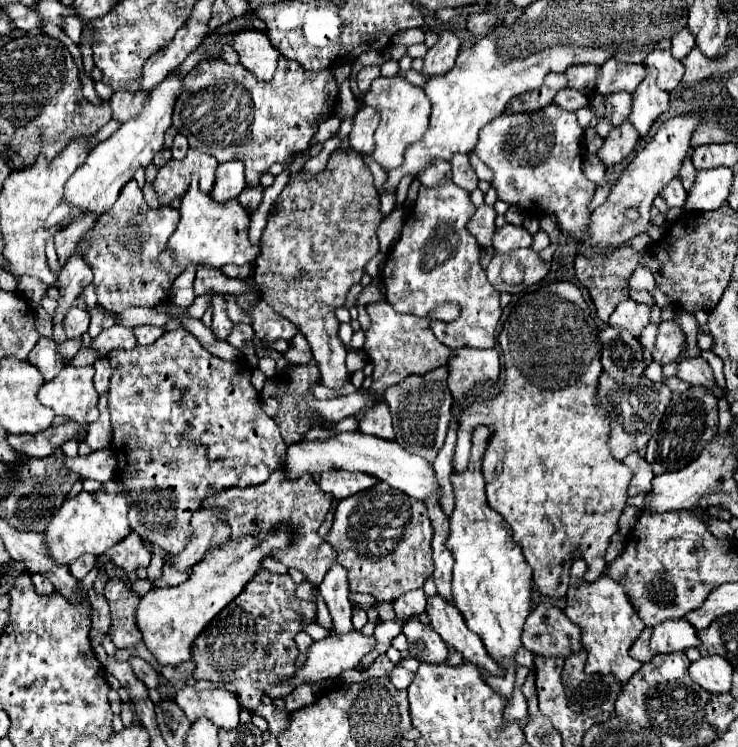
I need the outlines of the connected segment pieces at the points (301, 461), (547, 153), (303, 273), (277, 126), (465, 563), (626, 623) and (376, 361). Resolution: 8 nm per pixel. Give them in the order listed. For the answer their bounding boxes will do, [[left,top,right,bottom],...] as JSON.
[[284,431,442,501],[476,105,596,241],[254,139,382,391],[172,55,338,187],[448,427,532,699],[564,559,646,683],[364,301,452,401]]

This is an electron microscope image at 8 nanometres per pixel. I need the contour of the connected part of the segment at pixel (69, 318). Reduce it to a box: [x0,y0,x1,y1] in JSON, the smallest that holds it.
[64,307,90,339]

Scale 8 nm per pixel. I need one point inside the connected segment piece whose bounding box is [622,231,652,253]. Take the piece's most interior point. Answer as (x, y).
(640, 242)

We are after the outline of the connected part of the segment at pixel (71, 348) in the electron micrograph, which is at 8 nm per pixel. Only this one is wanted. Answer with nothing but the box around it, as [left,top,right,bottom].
[58,341,82,359]

